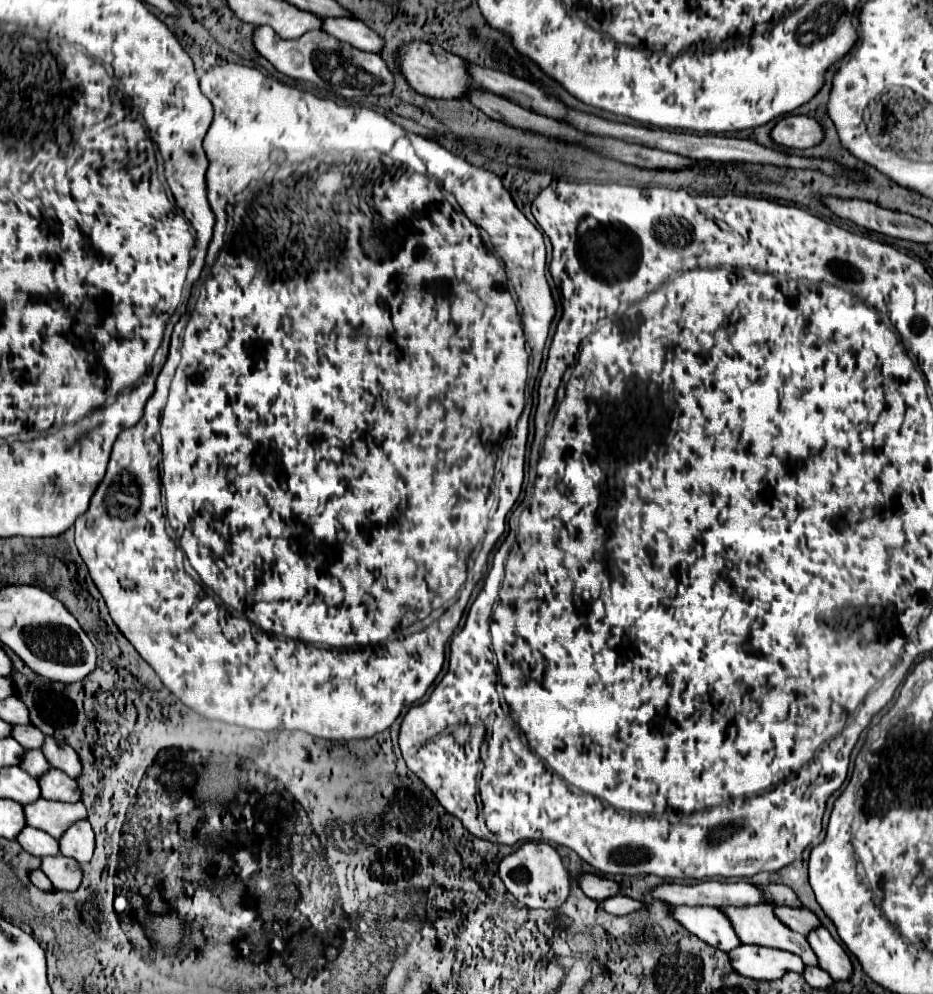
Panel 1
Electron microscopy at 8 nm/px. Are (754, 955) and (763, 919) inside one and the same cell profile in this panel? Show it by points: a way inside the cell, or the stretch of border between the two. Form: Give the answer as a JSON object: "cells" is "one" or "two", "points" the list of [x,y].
{"cells":"two","points":[[741,943],[757,944],[758,946],[777,948],[780,950],[792,952],[792,954],[800,956],[800,958],[804,961],[805,965]]}

